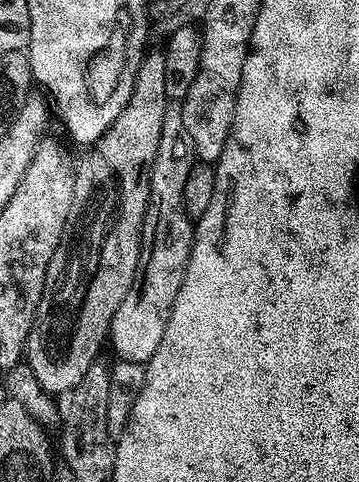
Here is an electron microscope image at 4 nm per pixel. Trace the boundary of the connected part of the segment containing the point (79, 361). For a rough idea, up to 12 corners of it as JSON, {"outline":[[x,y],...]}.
{"outline":[[164,54],[75,163],[23,352],[75,389],[131,289],[171,97]]}

